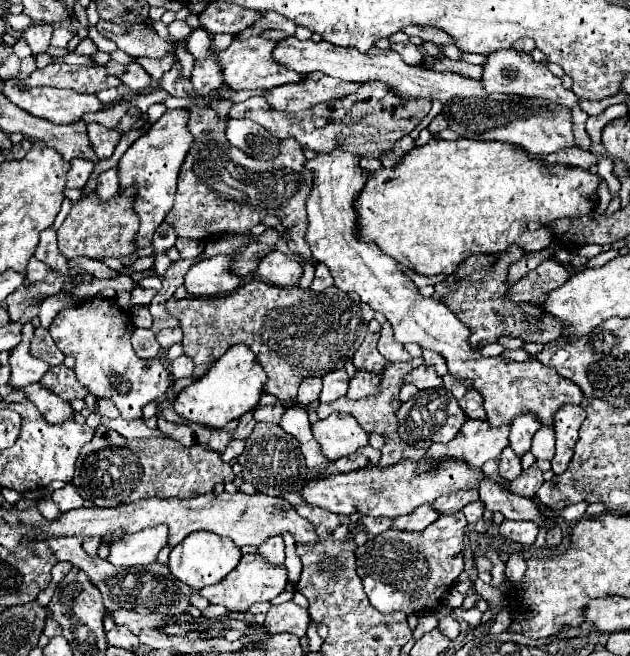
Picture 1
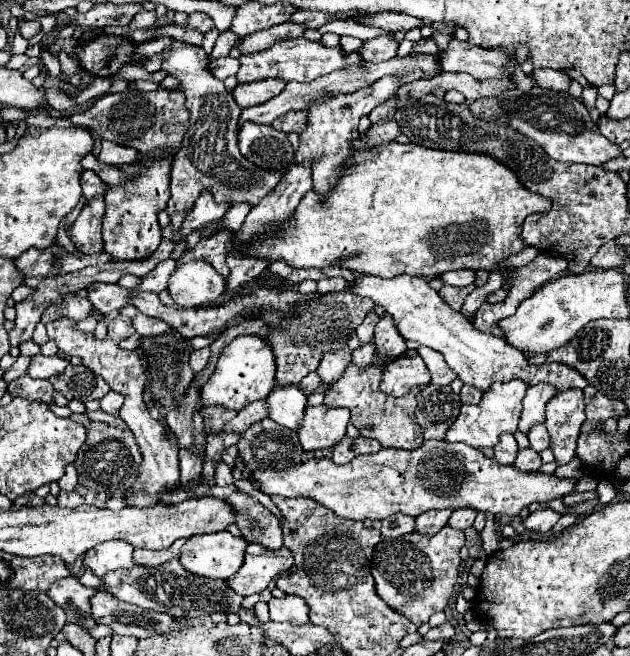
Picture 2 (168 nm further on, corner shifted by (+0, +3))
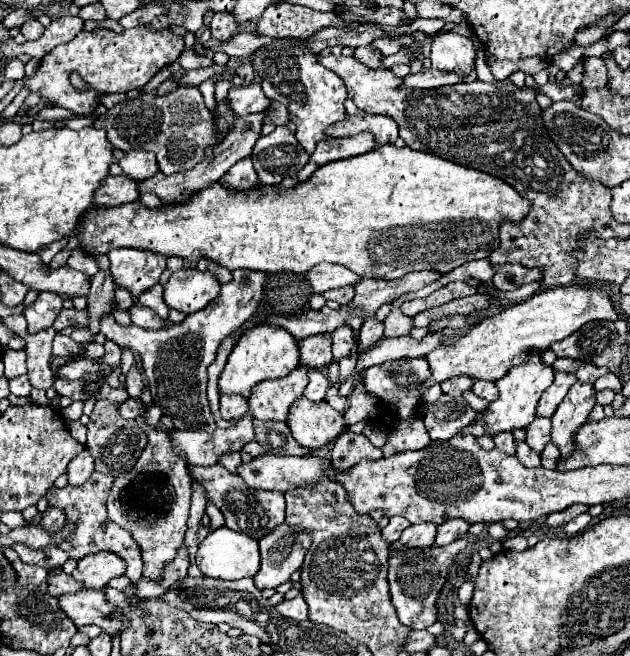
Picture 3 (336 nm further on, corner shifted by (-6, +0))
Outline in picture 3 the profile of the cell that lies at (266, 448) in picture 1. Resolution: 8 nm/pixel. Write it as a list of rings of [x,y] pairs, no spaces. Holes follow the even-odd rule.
[[[254,420],[254,432],[256,442],[268,452],[268,454],[280,454],[280,456],[306,456],[310,454],[308,448],[302,448],[290,434],[290,428],[284,422],[258,422]]]

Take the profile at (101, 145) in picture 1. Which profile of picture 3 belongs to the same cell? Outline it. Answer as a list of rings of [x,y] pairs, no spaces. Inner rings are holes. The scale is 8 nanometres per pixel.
[[[144,150],[128,152],[120,160],[120,168],[124,170],[124,174],[128,174],[130,178],[134,178],[138,182],[152,178],[158,172],[158,164],[156,164],[154,152],[144,152]]]

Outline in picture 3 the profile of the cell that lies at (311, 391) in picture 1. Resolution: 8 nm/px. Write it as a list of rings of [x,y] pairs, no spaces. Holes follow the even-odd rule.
[[[310,368],[310,370],[308,370],[308,376],[310,376],[310,382],[308,382],[306,390],[304,390],[304,396],[306,396],[308,400],[314,400],[314,402],[324,400],[326,390],[330,388],[328,376],[326,376],[322,370],[316,370],[316,368]]]

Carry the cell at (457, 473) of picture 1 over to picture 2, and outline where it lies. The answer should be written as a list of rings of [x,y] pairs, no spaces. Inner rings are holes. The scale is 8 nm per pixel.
[[[424,441],[422,447],[414,451],[402,449],[382,449],[374,455],[358,455],[346,465],[336,465],[330,459],[310,459],[286,471],[256,471],[252,479],[258,479],[262,491],[266,495],[282,495],[282,497],[310,497],[320,505],[334,511],[338,517],[344,519],[386,519],[390,515],[420,515],[428,509],[460,509],[472,507],[482,513],[502,513],[502,515],[518,515],[522,507],[534,501],[550,501],[554,497],[564,497],[572,493],[574,479],[558,479],[554,475],[544,473],[520,473],[514,467],[500,465],[484,457],[482,451],[472,449],[466,443],[446,443],[446,441]]]

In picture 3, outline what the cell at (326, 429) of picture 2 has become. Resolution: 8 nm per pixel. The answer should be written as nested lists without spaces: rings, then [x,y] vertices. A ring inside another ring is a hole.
[[[308,398],[296,400],[286,420],[294,440],[304,448],[320,448],[340,436],[346,428],[344,416],[336,412],[326,400],[312,402]]]

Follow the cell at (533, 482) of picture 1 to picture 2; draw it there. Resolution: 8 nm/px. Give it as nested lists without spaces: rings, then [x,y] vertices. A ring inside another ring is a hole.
[[[520,449],[518,457],[514,461],[514,467],[520,469],[520,471],[526,471],[526,473],[538,471],[540,465],[542,465],[542,459],[534,449]]]

